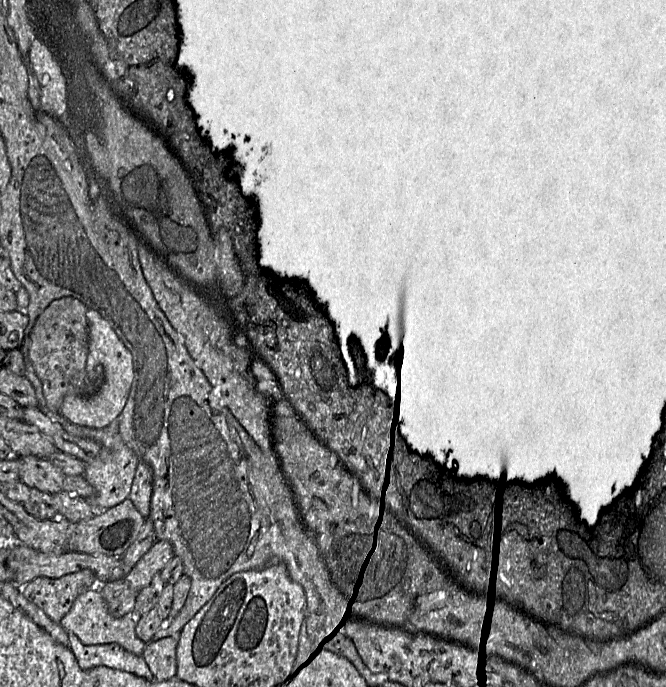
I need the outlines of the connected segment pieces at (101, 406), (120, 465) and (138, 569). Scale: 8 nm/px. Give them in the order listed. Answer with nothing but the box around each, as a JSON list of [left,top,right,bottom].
[[60,310,133,428],[83,446,138,513],[123,540,175,593]]

